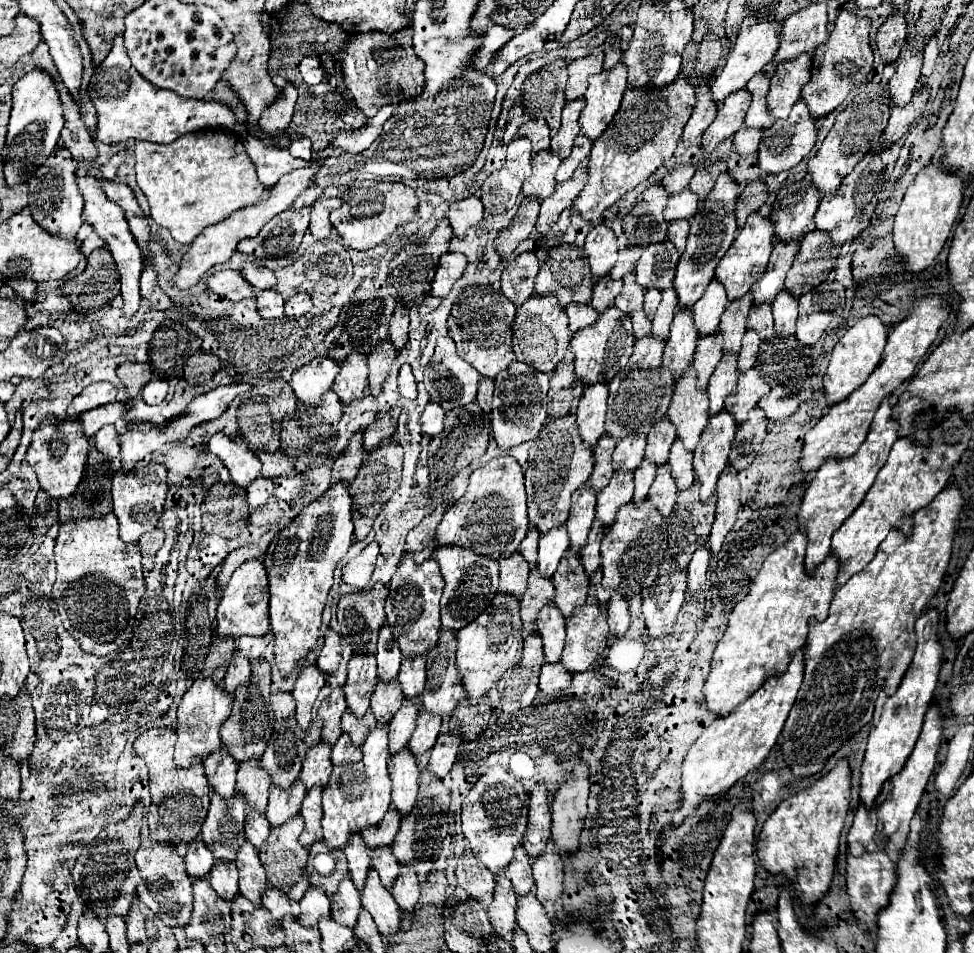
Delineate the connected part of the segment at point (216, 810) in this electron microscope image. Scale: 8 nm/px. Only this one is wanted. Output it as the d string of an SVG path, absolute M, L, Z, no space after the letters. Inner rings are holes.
M212 791L208 817L202 825L202 839L214 851L216 859L236 859L236 849L246 841L244 837L246 799L238 793L222 799Z

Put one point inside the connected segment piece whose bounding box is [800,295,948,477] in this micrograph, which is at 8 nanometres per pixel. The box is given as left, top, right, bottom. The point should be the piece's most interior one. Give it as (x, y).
(842, 430)

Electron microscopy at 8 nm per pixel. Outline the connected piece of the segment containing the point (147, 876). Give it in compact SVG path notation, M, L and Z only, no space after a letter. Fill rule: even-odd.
M144 841L136 851L136 867L142 877L136 893L142 903L148 905L168 927L184 927L192 913L192 879L188 877L176 845L168 841Z

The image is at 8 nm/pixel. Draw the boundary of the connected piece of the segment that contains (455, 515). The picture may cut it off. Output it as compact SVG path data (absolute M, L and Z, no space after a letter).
M504 455L472 471L466 493L448 507L442 523L438 525L436 539L438 545L476 549L478 553L492 555L498 561L500 557L510 557L510 553L518 549L528 527L524 473L514 457Z

